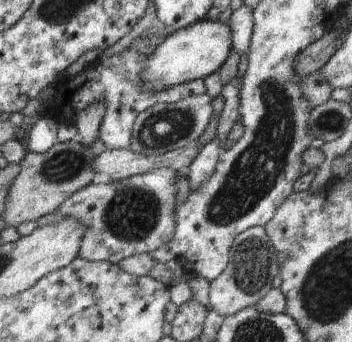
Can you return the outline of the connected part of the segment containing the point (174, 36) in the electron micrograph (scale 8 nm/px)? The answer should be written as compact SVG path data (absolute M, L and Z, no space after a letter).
M202 19L183 29L173 31L167 39L146 58L146 68L140 74L141 89L155 91L167 89L179 84L198 79L205 79L222 68L232 52L231 28L218 19L217 21Z

